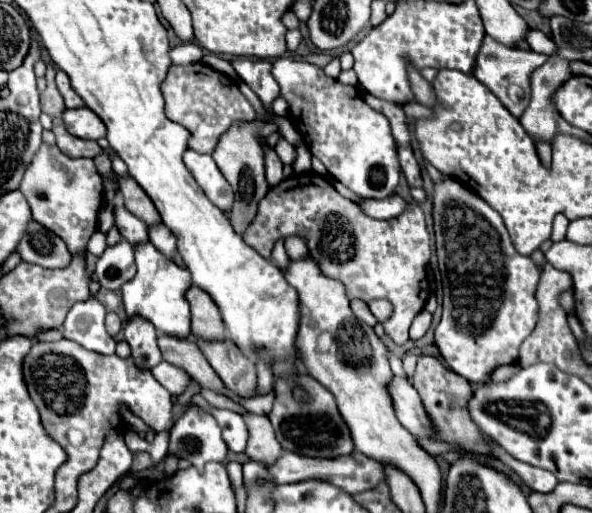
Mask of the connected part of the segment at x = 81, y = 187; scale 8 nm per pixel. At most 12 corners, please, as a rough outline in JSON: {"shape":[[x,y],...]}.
{"shape":[[42,143],[18,189],[84,253],[104,193],[92,159]]}

